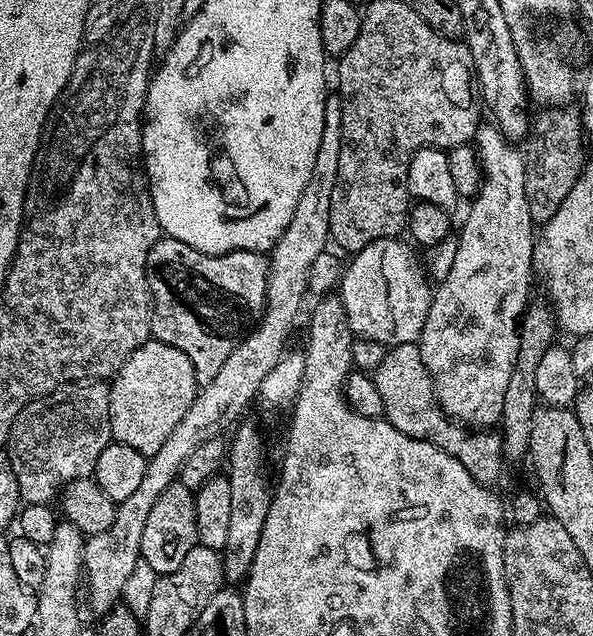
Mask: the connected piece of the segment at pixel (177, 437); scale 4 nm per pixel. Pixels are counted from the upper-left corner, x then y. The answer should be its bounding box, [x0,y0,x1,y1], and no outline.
[83,95,342,614]

